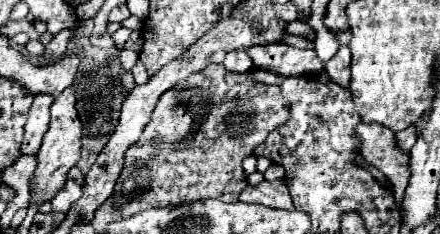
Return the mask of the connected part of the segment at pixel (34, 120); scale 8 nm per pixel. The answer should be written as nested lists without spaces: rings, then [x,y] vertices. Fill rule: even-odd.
[[[37,95],[33,101],[33,107],[29,111],[27,123],[25,123],[25,137],[23,143],[19,147],[21,155],[37,155],[43,135],[49,129],[49,107],[51,107],[53,99],[49,99],[49,95]]]

